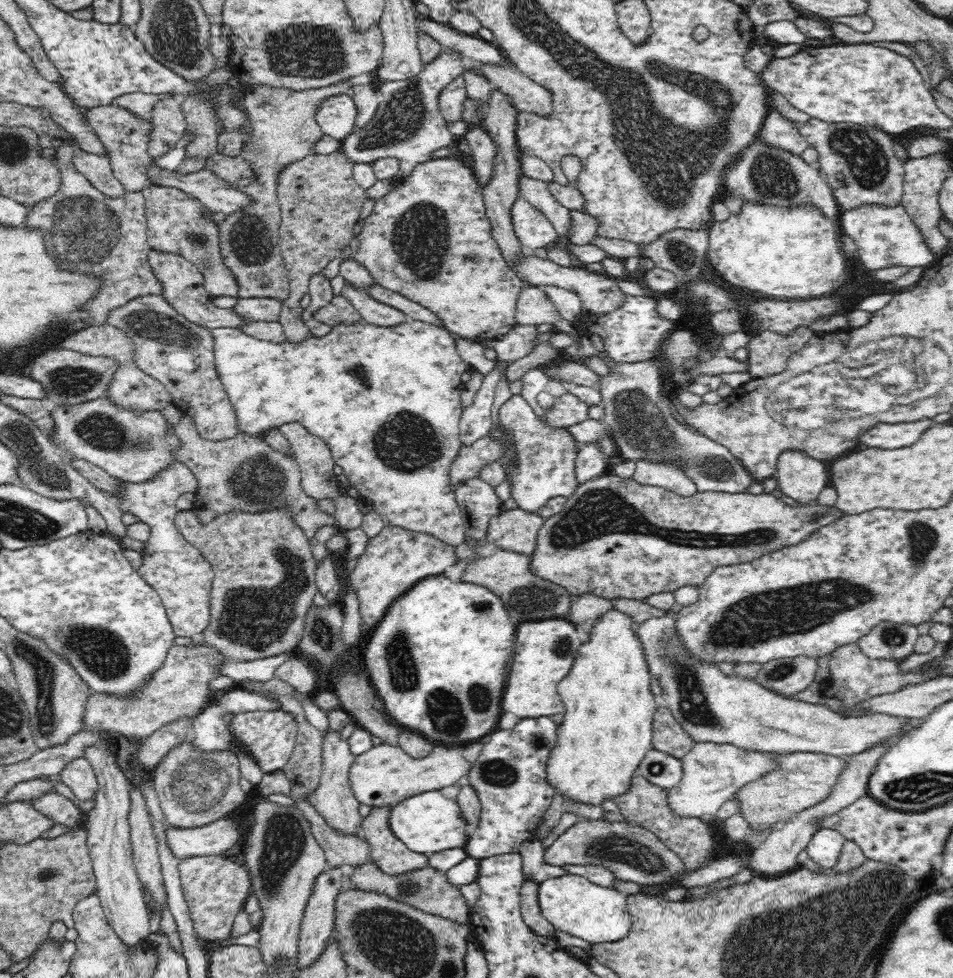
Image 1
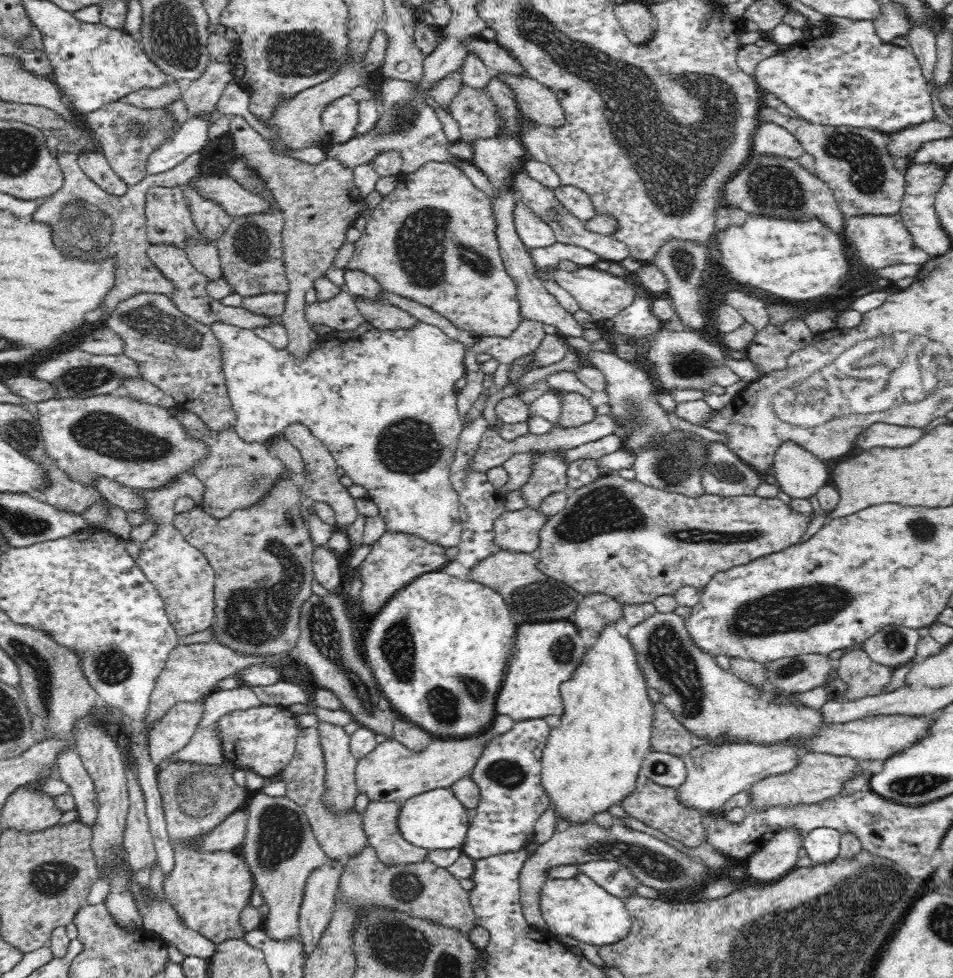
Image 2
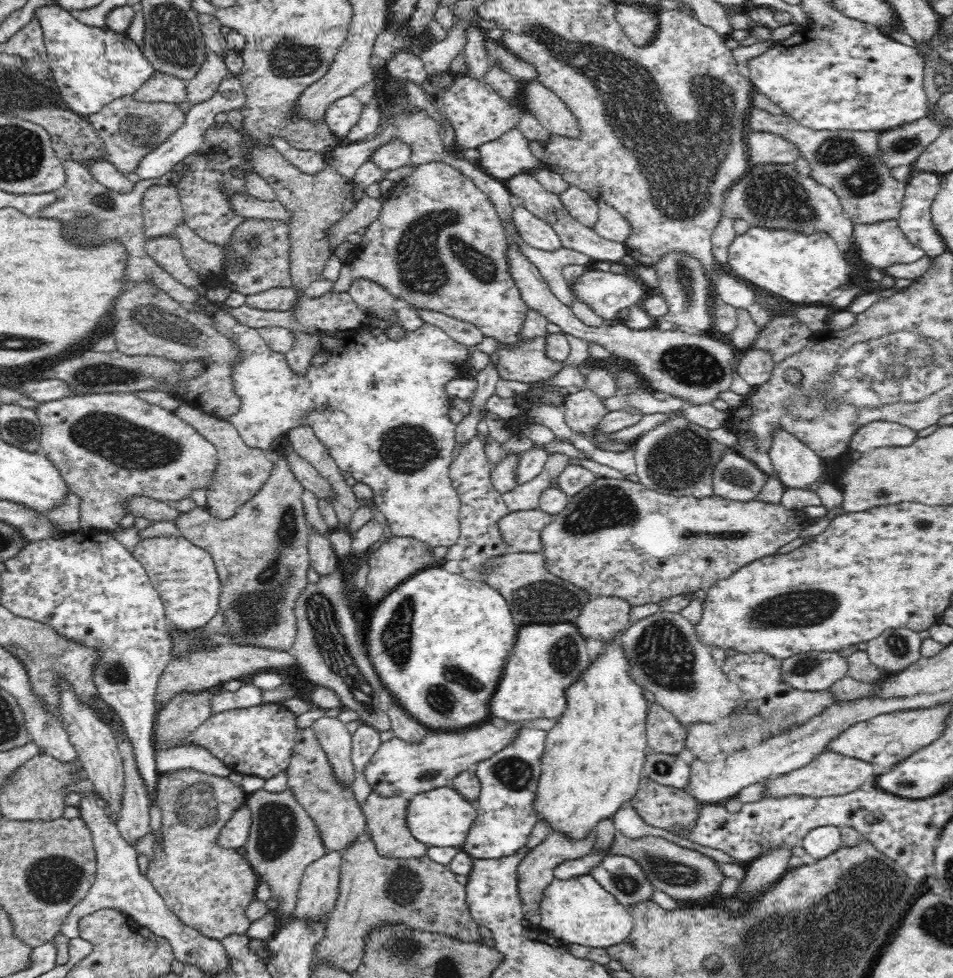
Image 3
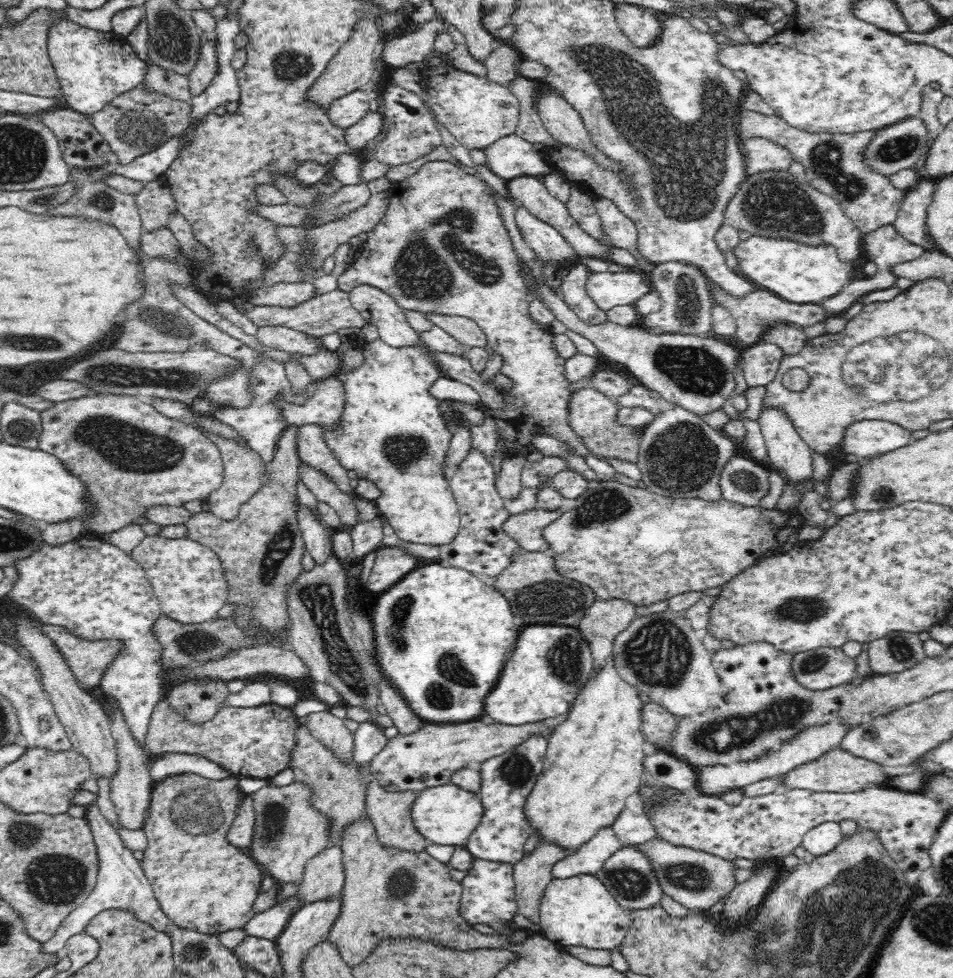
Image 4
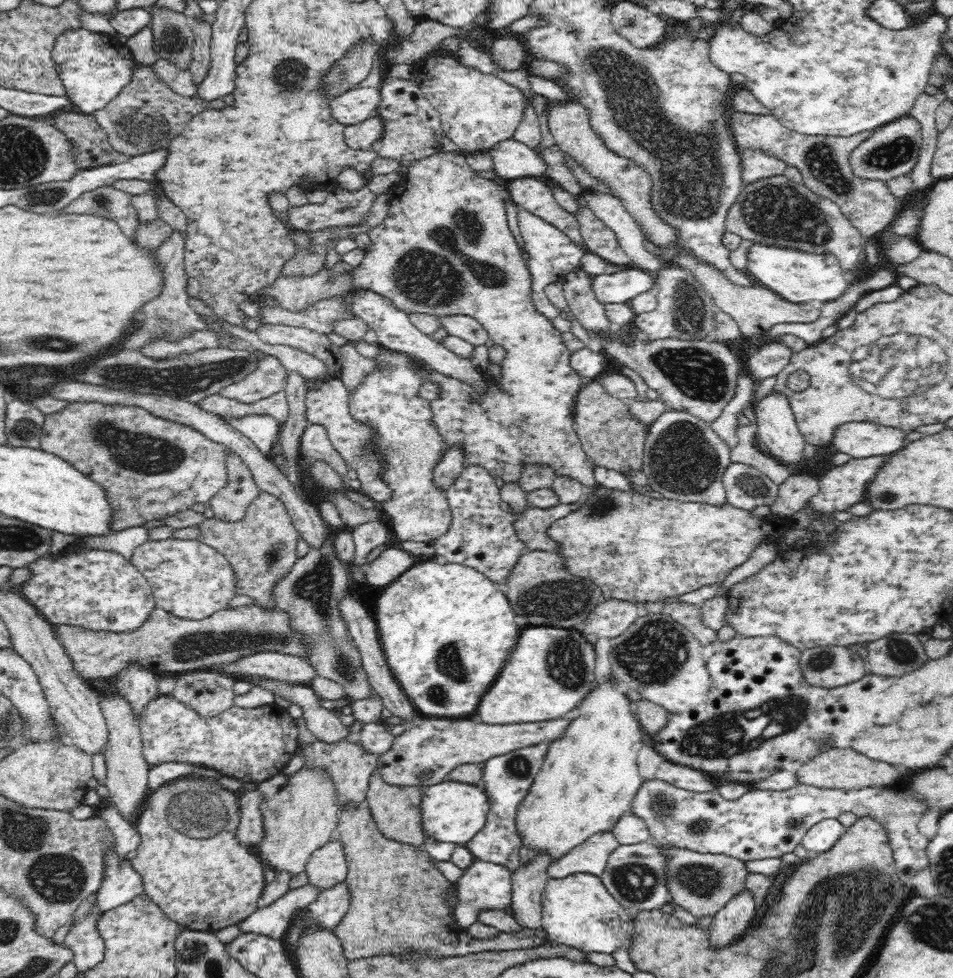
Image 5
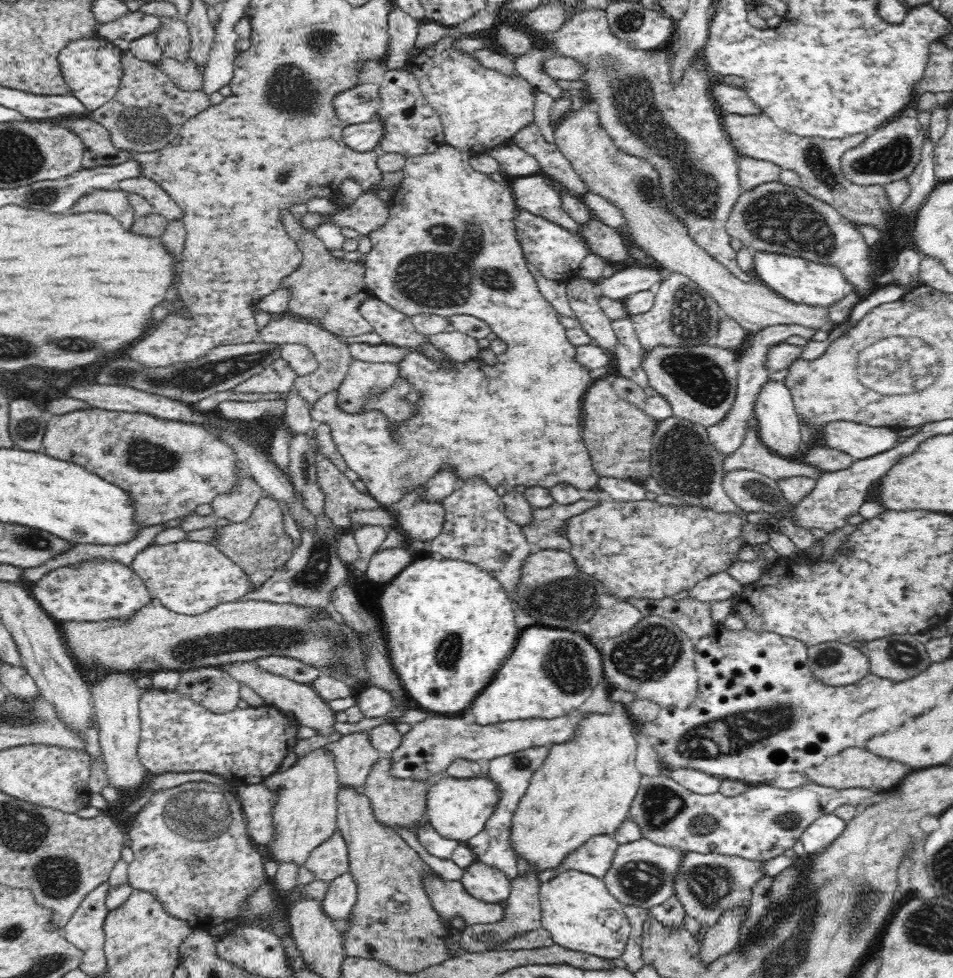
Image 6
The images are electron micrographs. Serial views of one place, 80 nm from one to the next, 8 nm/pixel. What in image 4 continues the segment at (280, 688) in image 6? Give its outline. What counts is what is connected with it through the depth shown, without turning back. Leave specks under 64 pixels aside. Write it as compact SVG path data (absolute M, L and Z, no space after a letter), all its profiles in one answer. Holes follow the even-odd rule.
M328 710L308 715L308 729L326 749L338 757L341 764L348 765L353 756L353 734L346 728L344 719L332 715Z

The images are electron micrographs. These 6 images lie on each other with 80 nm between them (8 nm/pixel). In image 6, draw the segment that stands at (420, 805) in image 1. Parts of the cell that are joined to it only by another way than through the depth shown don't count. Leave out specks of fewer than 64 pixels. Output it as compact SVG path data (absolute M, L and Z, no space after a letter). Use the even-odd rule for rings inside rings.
M444 776L428 790L425 820L441 838L466 844L484 830L488 818L498 805L499 797L498 786L490 778L458 780Z

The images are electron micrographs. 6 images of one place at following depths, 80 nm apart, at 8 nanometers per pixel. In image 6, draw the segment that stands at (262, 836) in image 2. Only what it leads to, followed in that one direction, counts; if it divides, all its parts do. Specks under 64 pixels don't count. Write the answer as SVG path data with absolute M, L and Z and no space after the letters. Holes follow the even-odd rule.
M315 749L286 771L278 771L273 776L262 782L267 790L277 794L278 799L272 809L272 820L275 829L275 836L268 844L256 844L258 853L262 856L264 863L272 860L276 863L296 863L301 867L308 860L310 853L320 844L324 843L337 829L338 792L340 787L337 782L336 765L330 753L324 753L322 749Z

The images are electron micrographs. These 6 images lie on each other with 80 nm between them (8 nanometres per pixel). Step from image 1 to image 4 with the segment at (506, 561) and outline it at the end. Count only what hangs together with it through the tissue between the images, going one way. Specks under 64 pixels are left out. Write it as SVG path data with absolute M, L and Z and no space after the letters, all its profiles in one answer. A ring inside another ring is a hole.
M550 549L542 552L518 552L512 554L512 563L504 568L496 580L490 582L508 599L524 624L576 627L586 609L595 601L595 594L588 585L564 578L554 569Z

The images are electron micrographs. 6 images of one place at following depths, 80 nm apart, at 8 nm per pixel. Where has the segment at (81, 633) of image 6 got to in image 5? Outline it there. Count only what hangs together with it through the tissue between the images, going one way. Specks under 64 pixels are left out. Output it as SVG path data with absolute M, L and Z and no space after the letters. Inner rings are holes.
M252 604L240 609L222 609L202 620L181 619L156 606L147 622L131 633L96 632L70 625L55 625L52 629L56 639L70 655L76 673L88 684L107 679L132 662L146 664L158 672L175 672L179 675L234 662L252 652L270 650L306 656L306 649L298 643L298 635L290 629L286 612L280 609L266 611Z

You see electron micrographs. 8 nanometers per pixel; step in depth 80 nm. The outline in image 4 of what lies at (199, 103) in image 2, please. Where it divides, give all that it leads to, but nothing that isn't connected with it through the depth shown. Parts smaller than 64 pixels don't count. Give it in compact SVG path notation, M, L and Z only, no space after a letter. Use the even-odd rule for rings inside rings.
M202 40L195 69L189 74L189 88L192 96L202 94L214 84L219 71L219 60L215 46Z

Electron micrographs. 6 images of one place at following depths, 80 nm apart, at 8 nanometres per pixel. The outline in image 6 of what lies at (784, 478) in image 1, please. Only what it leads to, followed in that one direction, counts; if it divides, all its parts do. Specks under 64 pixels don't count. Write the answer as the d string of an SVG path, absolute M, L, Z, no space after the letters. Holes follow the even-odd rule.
M768 381L760 390L755 408L754 415L757 419L757 431L762 444L766 445L775 454L786 458L797 458L798 450L800 450L800 425L799 417L792 395L788 391L788 387L782 382Z

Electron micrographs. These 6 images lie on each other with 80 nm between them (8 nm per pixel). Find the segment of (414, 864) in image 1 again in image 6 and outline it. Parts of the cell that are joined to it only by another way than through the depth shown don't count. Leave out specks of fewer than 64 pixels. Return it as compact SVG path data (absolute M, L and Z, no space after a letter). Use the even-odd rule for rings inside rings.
M384 756L372 765L372 770L362 792L371 803L374 818L379 824L392 828L402 827L418 836L418 828L424 826L427 809L428 786L416 780L399 780L391 776L391 762Z

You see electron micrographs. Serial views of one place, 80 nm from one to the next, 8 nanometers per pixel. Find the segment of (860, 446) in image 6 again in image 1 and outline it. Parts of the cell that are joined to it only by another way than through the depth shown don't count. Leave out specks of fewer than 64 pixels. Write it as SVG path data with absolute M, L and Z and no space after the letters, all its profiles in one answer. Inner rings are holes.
M933 419L899 424L879 423L870 431L866 431L859 440L866 446L876 446L876 448L904 448L914 444L922 432L935 425Z

